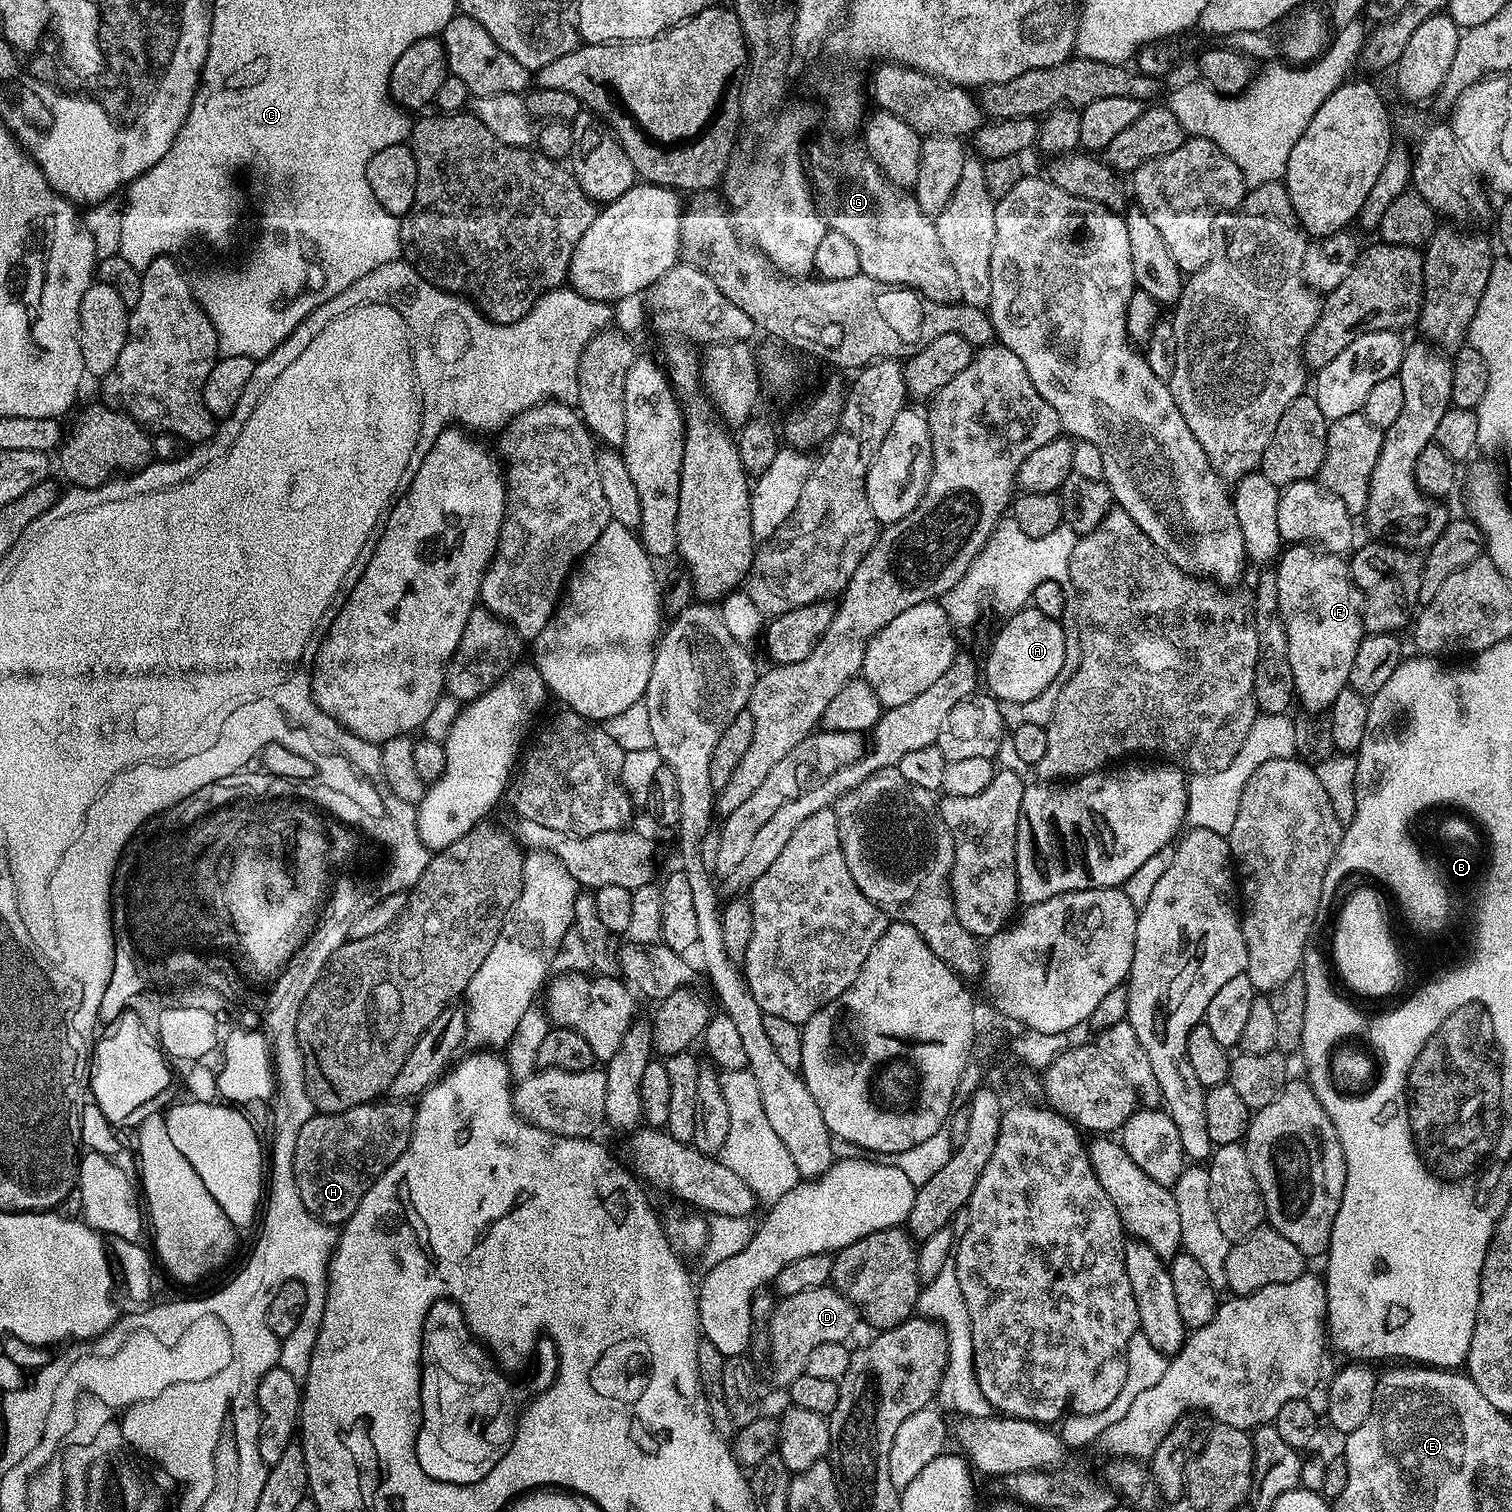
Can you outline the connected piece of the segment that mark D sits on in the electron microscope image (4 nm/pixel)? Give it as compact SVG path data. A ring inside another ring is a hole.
M831 1286L802 1290L802 1294L785 1296L772 1309L772 1319L766 1325L772 1343L772 1376L781 1386L805 1375L804 1367L814 1346L822 1342L845 1343L858 1324L858 1309L841 1292ZM781 1303L781 1304L780 1304Z

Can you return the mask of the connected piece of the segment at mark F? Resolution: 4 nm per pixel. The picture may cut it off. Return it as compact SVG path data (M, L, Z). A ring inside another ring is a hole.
M1307 544L1285 547L1274 571L1278 582L1278 606L1290 646L1296 700L1304 703L1305 713L1327 713L1347 685L1354 654L1358 654L1358 646L1366 635L1364 596L1354 582L1347 559Z

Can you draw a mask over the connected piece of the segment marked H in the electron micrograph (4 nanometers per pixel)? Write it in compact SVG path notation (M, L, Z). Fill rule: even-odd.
M388 1098L341 1112L316 1112L298 1134L292 1163L302 1202L322 1222L343 1225L366 1190L407 1150L415 1131L416 1110L406 1100Z

